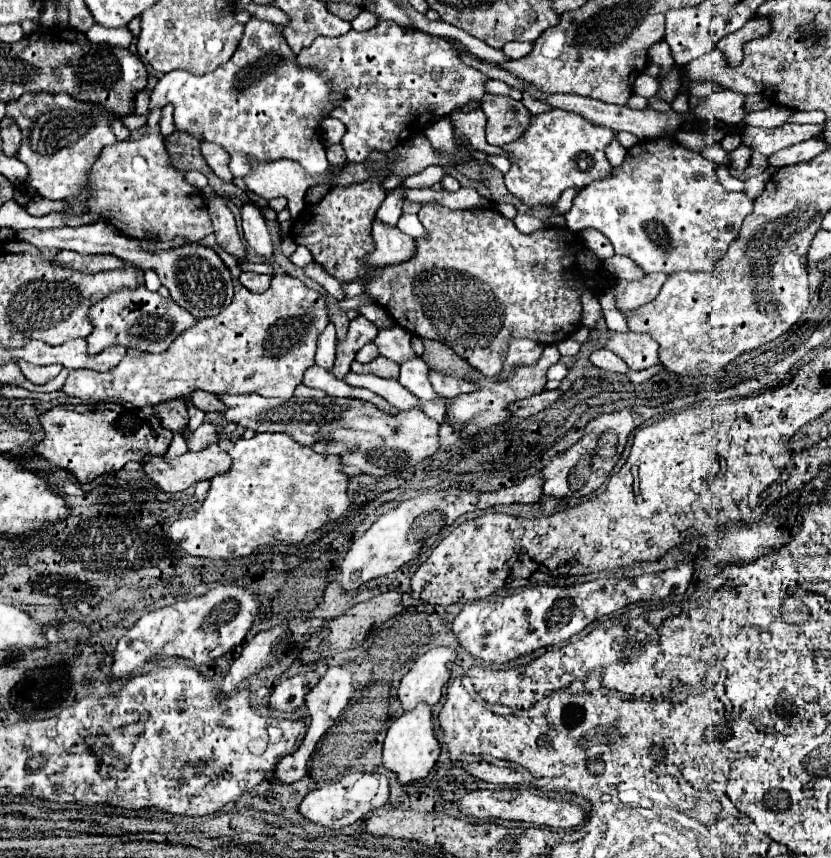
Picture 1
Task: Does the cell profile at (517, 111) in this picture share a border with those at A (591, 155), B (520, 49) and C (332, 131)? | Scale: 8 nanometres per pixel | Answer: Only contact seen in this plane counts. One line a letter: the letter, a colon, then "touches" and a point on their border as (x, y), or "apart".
A: touches (522, 135)
B: apart
C: apart

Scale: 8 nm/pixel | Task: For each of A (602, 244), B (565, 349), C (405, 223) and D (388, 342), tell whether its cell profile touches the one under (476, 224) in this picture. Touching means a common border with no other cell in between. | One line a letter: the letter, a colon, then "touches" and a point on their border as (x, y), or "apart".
A: touches (582, 240)
B: touches (564, 339)
C: touches (423, 227)
D: touches (404, 328)

